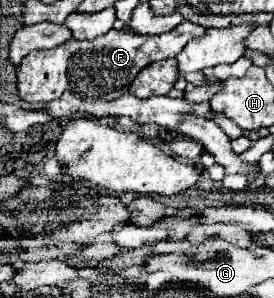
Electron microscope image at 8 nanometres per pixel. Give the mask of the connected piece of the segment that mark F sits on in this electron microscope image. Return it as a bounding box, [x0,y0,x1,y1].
[17,21,205,103]

